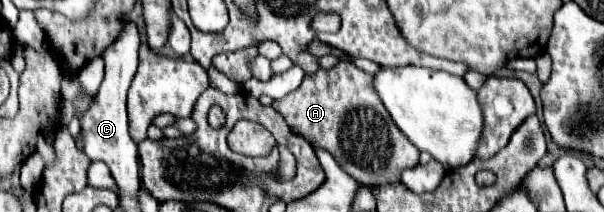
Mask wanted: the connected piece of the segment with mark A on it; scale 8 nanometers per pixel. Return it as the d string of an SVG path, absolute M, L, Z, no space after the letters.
M339 61L333 69L325 71L319 69L315 75L305 75L301 87L295 93L285 95L283 99L274 100L271 107L283 115L287 125L301 133L307 141L311 141L315 147L329 151L339 165L345 165L343 171L353 175L363 185L387 185L387 183L399 183L401 173L405 169L419 165L419 151L415 145L411 145L401 131L397 131L391 115L383 107L381 99L375 91L371 91L373 75L357 69L349 61Z

